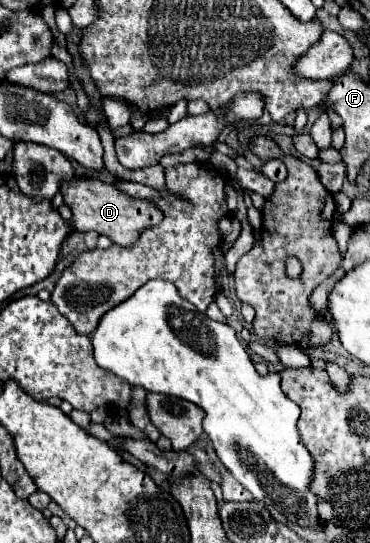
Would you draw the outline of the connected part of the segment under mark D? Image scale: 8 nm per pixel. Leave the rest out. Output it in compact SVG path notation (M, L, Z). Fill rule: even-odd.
M72 178L70 184L60 188L64 204L72 210L72 226L76 232L98 232L106 234L112 242L120 246L130 246L138 240L140 232L146 226L154 226L162 220L162 212L152 206L148 200L134 200L122 192L118 192L112 184L106 184L98 178Z

